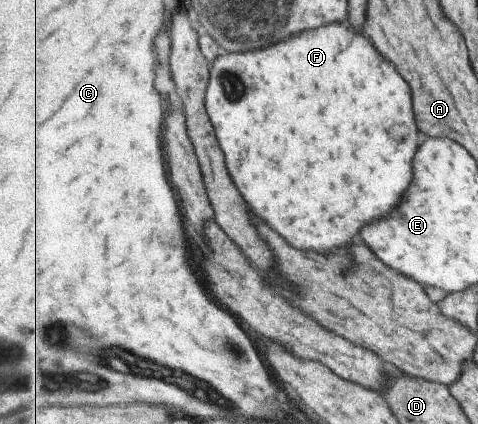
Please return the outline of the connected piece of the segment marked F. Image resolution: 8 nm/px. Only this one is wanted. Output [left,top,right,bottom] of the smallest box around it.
[206,23,419,252]

